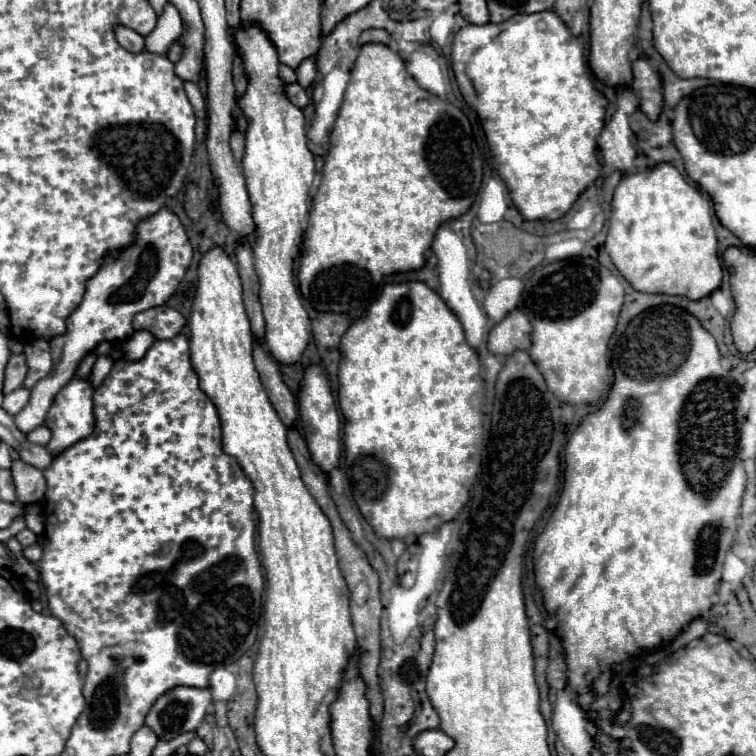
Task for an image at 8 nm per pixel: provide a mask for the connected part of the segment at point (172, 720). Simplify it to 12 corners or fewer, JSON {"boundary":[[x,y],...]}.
{"boundary":[[177,686],[157,698],[145,724],[171,740],[195,730],[209,688]]}

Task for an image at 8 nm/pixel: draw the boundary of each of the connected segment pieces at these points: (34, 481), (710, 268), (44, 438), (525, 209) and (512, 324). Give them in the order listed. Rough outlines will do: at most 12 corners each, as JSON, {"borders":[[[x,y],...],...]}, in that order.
{"borders":[[[15,460],[11,474],[21,504],[39,502],[45,494],[43,472]],[[673,164],[623,176],[605,240],[639,292],[721,286],[711,202]],[[49,428],[29,432],[29,442],[45,446],[51,440]],[[553,10],[451,68],[525,220],[599,178],[605,96]],[[513,310],[489,332],[489,352],[531,348],[531,326]]]}

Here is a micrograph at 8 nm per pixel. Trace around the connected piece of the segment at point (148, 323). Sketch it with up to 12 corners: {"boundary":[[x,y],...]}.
{"boundary":[[169,306],[149,308],[133,320],[159,340],[177,336],[185,318]]}

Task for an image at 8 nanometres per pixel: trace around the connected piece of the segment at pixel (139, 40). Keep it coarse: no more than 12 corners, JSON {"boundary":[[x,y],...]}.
{"boundary":[[117,26],[115,36],[125,50],[143,52],[145,38]]}

